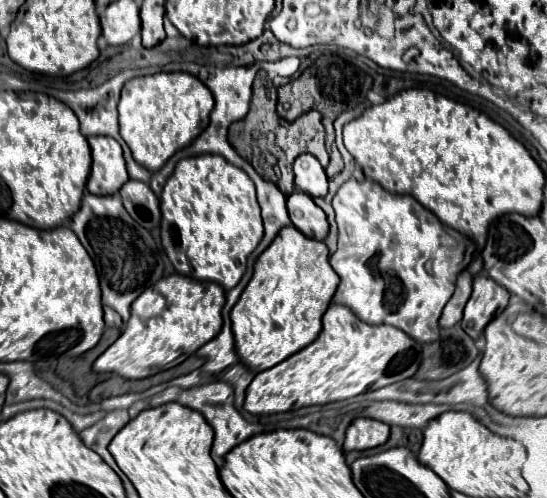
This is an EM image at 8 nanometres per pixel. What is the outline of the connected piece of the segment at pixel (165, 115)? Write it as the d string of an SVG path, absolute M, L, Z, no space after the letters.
M159 72L153 76L131 78L129 82L125 82L117 110L121 138L131 148L135 162L151 172L157 172L177 150L189 146L207 128L209 114L213 110L213 94L203 82L197 80L197 76L189 76L187 72Z

